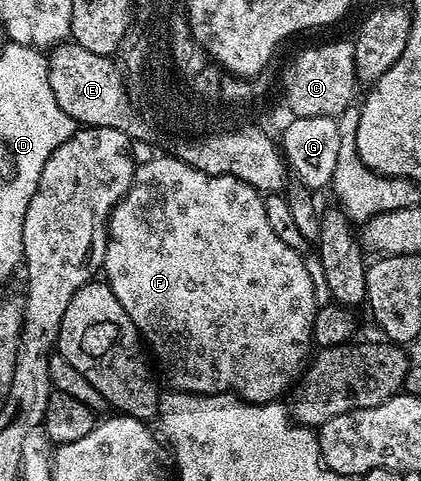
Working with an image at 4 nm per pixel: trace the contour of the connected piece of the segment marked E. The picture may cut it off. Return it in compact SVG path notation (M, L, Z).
M63 41L49 48L48 62L48 81L52 85L52 93L56 93L60 109L64 109L64 113L68 113L68 117L72 117L75 124L87 127L122 127L123 124L138 127L137 117L132 117L130 107L126 107L126 99L122 99L118 75L114 75L114 67L110 67L110 63L102 63L102 55L88 53L88 49L84 49L76 42Z

